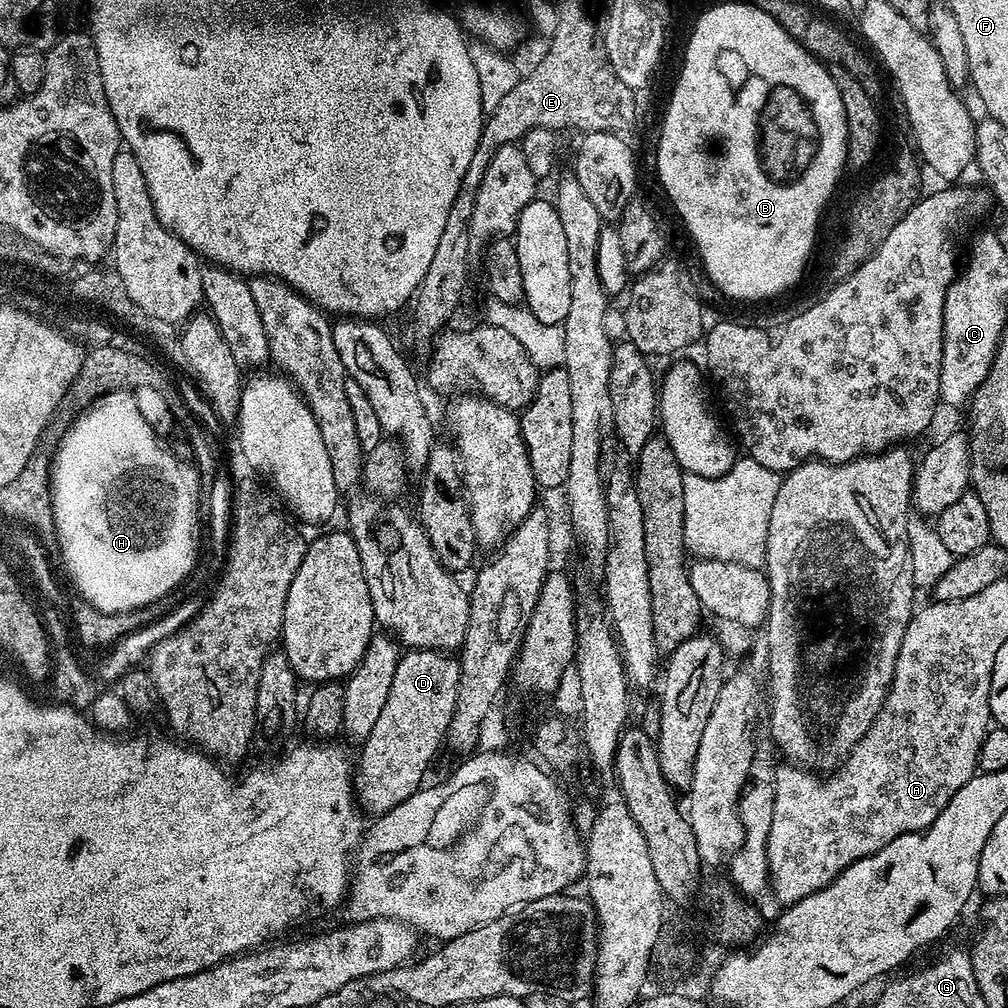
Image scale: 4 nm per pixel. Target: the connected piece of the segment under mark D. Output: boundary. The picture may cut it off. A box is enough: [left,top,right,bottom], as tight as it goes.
[354,648,459,813]

